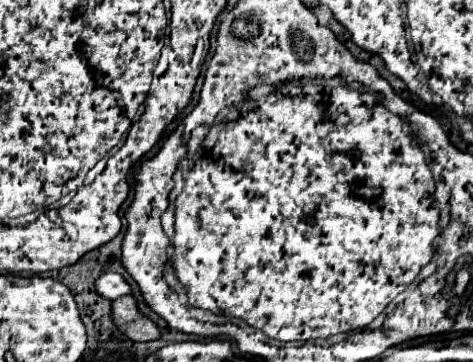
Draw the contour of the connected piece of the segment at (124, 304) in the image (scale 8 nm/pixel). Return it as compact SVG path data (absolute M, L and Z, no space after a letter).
M131 295L119 297L111 303L111 317L115 327L131 341L159 339L159 327L139 313L137 303Z

